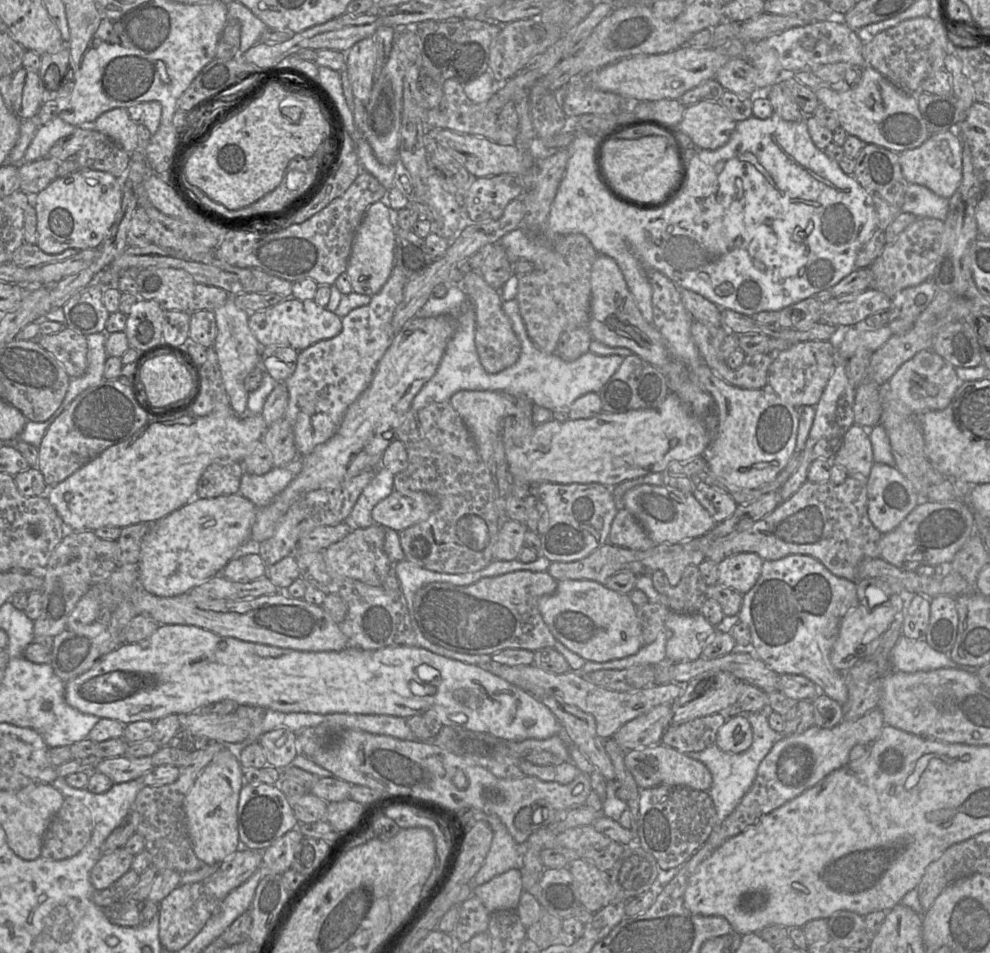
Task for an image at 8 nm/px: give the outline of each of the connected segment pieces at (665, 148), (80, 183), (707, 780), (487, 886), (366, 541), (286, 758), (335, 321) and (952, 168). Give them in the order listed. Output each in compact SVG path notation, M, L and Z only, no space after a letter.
M671 135L613 139L600 144L597 164L605 183L615 192L653 207L676 192L683 183L686 166Z
M81 169L58 177L34 196L37 246L47 254L98 247L106 238L122 206L121 180L104 171Z
M662 744L626 751L624 763L640 789L667 785L708 791L712 784L712 775L703 763Z
M511 868L489 881L473 888L487 910L516 910L523 892L522 874L519 868Z
M378 524L353 528L345 538L326 548L323 555L328 569L371 586L383 586L393 565L385 551L385 528Z
M275 728L264 733L258 742L264 750L267 763L277 769L284 769L298 755L296 740L296 732L288 728Z
M289 297L287 300L277 305L249 314L249 327L263 347L288 346L301 352L319 341L337 336L342 330L341 318L326 308L320 307L314 300L298 300Z
M949 130L932 134L921 146L897 154L903 176L908 183L925 186L947 199L959 187L962 179L962 144L956 133Z

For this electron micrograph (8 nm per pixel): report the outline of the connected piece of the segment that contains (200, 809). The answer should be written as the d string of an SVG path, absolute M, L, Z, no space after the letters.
M231 746L218 752L203 769L185 796L186 827L195 855L204 864L219 865L240 848L238 802L244 769Z

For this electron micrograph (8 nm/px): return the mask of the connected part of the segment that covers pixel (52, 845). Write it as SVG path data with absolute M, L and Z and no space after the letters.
M65 797L44 834L41 857L63 860L75 856L87 845L92 831L89 809L78 799Z

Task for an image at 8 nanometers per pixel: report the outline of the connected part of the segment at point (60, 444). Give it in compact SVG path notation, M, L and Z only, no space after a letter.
M119 378L105 380L81 392L47 429L39 449L36 468L43 474L48 488L64 481L108 447L128 439L151 419L135 401L129 384Z

